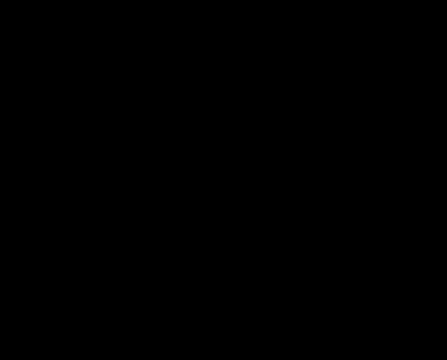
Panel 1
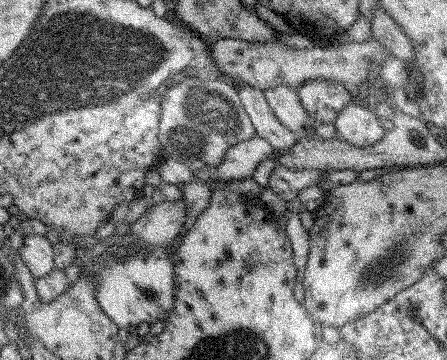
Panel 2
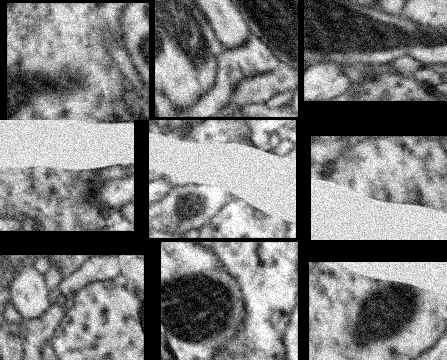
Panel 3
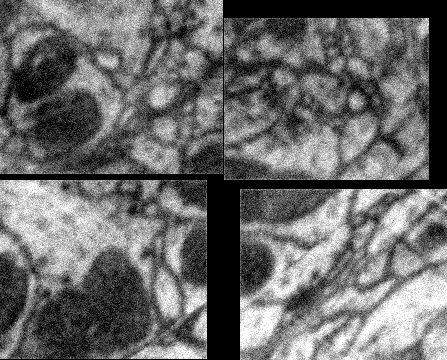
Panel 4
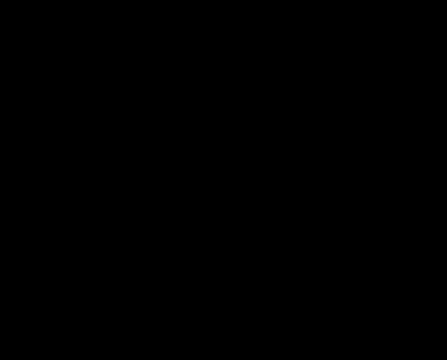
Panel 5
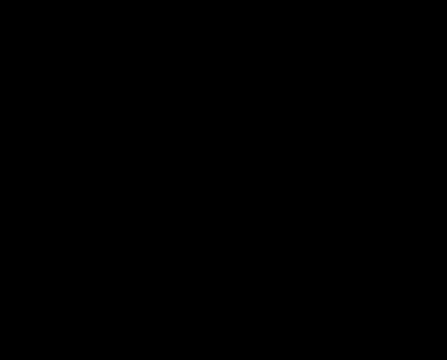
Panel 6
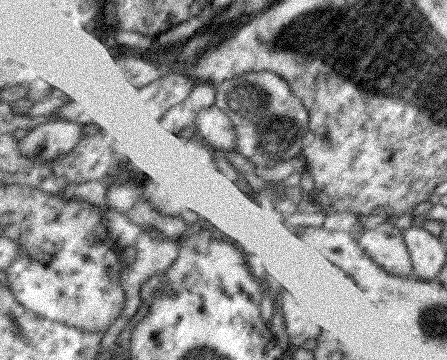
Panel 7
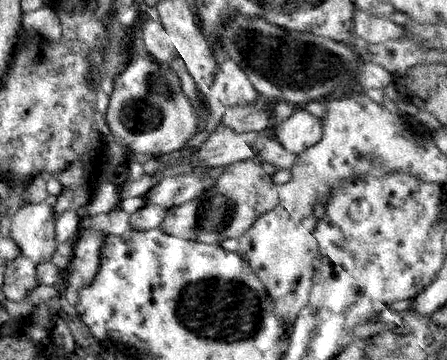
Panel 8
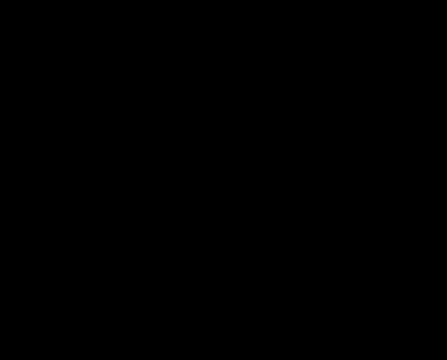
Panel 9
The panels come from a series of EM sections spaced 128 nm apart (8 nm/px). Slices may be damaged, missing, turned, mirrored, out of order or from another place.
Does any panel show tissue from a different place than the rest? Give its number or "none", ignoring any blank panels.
4

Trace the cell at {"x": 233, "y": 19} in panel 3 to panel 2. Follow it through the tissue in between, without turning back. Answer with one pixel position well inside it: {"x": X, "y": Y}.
{"x": 263, "y": 123}

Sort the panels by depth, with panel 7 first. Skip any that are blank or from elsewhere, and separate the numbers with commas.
7, 2, 3, 8

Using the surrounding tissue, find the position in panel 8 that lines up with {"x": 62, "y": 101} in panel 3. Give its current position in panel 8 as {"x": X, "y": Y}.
{"x": 62, "y": 118}

